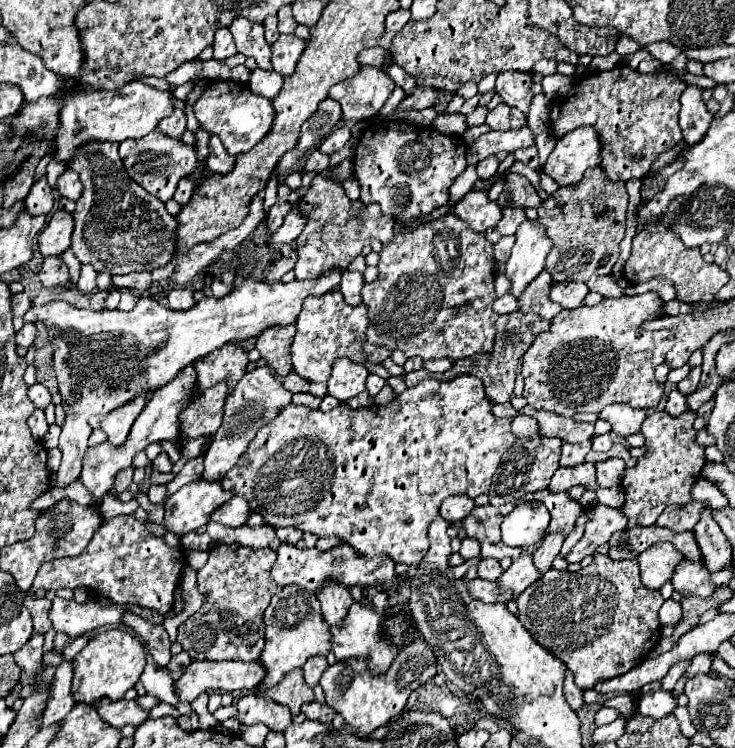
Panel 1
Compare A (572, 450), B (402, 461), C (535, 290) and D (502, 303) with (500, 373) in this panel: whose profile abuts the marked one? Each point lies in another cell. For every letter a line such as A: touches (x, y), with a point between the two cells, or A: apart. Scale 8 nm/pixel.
A: apart
B: touches (483, 387)
C: touches (534, 313)
D: touches (508, 312)

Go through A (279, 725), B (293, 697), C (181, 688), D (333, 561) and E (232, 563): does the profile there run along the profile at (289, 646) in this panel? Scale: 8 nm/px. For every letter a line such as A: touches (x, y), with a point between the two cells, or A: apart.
A: touches (256, 696)
B: touches (282, 677)
C: touches (262, 677)
D: touches (300, 588)
E: touches (263, 623)

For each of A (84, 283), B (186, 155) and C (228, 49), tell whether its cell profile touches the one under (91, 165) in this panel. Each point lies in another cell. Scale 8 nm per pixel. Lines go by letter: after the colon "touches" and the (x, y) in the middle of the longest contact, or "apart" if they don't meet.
A: touches (91, 265)
B: touches (133, 180)
C: apart

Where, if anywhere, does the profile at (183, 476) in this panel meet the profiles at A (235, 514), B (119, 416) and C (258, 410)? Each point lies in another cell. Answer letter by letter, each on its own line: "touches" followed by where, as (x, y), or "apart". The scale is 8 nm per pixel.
A: apart
B: apart
C: touches (203, 466)

